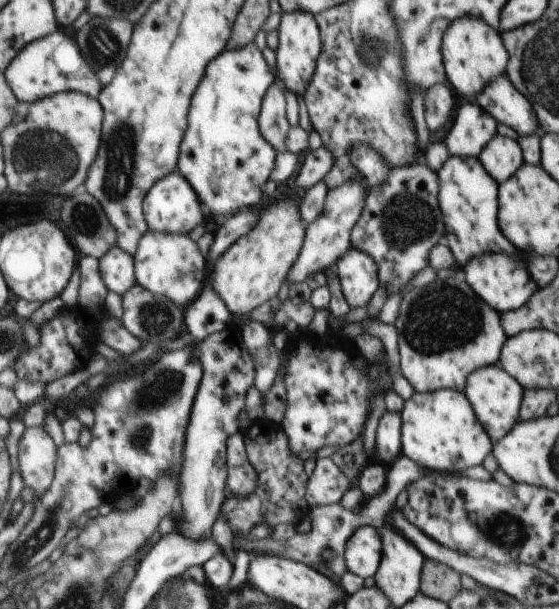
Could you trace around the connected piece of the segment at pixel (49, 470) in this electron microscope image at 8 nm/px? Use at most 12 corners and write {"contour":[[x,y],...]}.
{"contour":[[44,428],[19,440],[25,486],[42,496],[55,476],[57,446]]}

